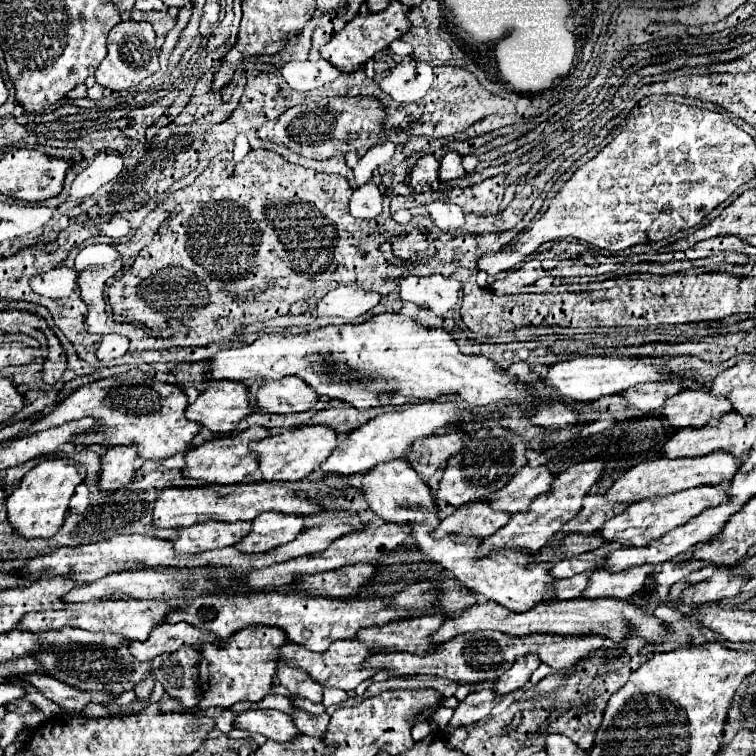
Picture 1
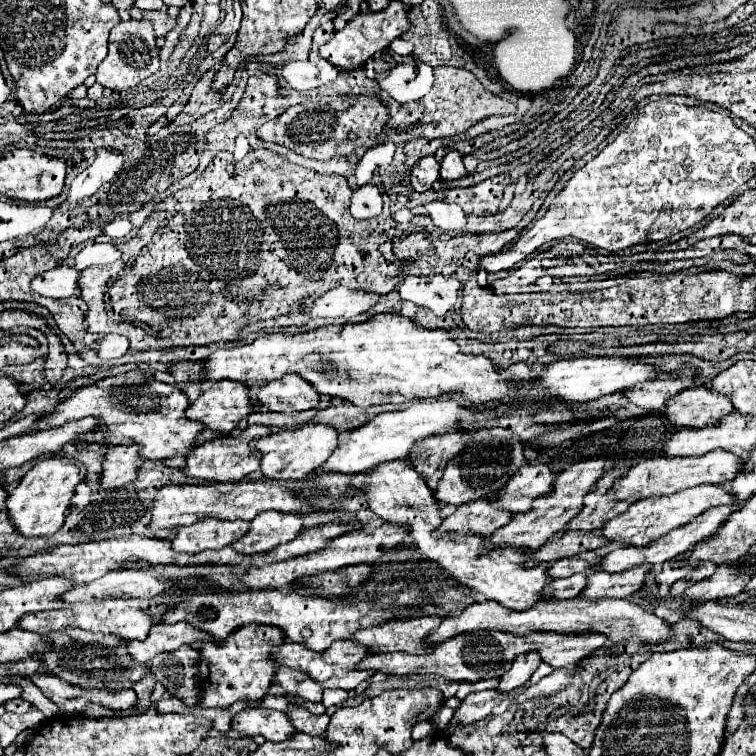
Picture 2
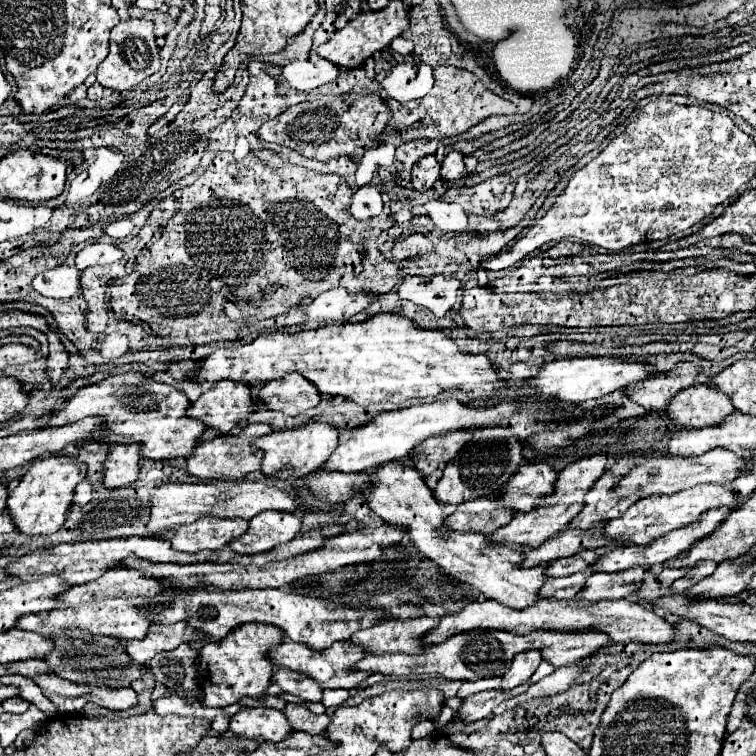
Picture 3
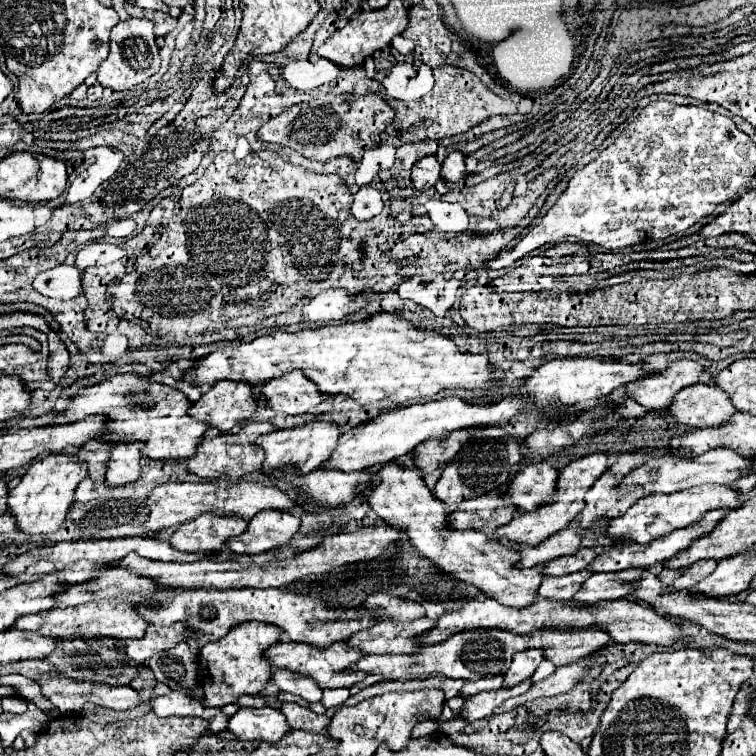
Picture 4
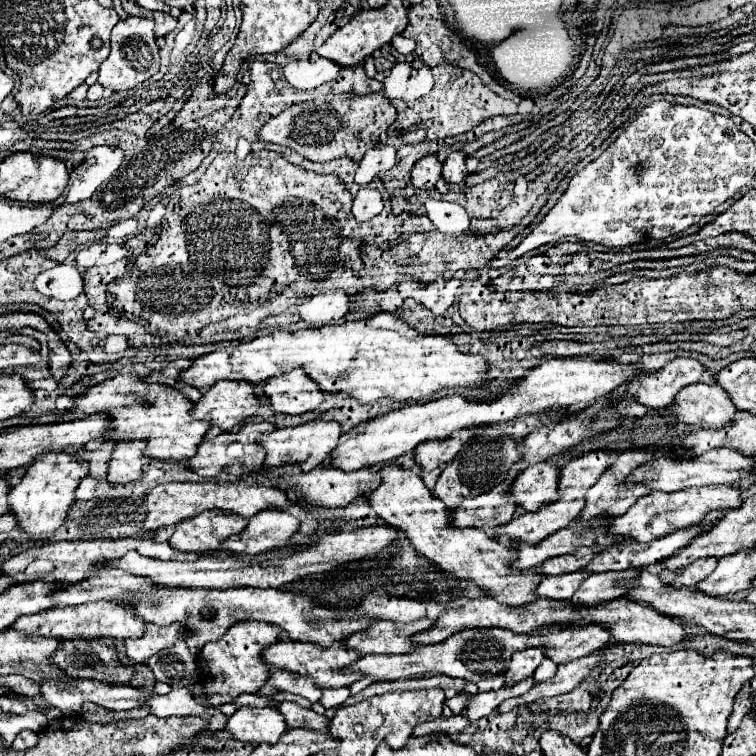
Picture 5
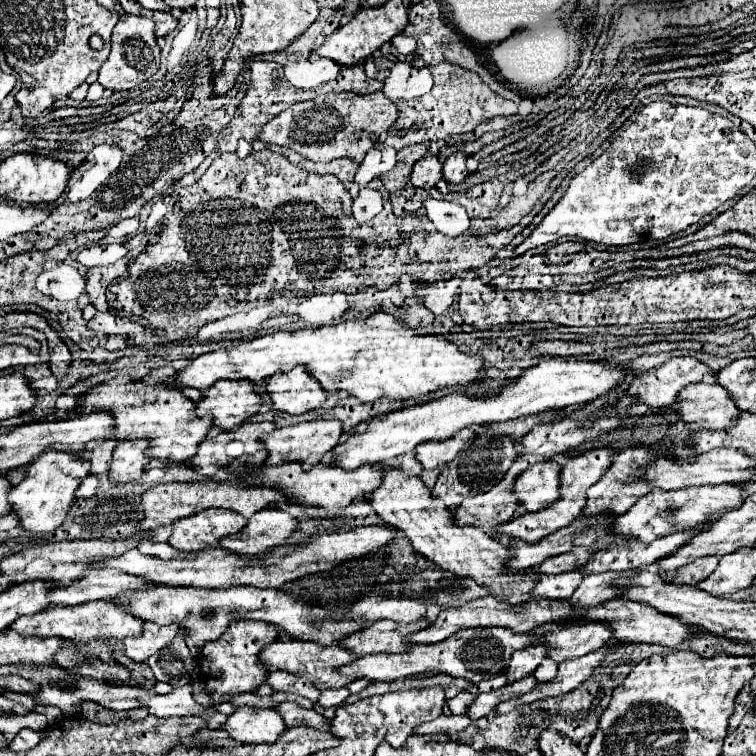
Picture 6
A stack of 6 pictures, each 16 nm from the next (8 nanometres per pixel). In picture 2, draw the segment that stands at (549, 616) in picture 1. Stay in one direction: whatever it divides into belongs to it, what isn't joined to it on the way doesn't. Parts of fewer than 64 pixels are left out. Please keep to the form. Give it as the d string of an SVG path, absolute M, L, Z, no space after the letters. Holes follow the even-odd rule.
M572 598L572 600L544 600L544 604L536 604L536 608L530 608L528 612L512 612L492 600L488 602L476 602L468 608L464 608L458 616L446 616L442 618L442 624L428 642L442 644L458 634L466 632L478 632L478 630L500 630L514 636L526 636L530 632L556 632L556 634L604 634L612 642L620 644L620 640L638 638L650 644L664 642L672 636L670 624L654 616L652 612L644 612L644 608L636 608L630 600L584 600L584 598Z

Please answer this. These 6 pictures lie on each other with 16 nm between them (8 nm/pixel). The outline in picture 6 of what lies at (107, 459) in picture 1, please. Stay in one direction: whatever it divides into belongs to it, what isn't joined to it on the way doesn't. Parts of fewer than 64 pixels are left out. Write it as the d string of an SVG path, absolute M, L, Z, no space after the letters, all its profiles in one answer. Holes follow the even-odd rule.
M122 440L112 454L108 478L114 484L126 484L126 482L138 482L144 474L146 456L144 450L148 448L146 440Z

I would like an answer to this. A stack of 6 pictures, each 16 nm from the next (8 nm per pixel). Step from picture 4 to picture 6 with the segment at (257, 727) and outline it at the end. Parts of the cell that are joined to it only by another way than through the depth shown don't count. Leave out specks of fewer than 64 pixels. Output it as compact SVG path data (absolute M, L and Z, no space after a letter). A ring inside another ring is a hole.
M242 706L228 718L224 730L244 744L274 744L286 724L274 708Z

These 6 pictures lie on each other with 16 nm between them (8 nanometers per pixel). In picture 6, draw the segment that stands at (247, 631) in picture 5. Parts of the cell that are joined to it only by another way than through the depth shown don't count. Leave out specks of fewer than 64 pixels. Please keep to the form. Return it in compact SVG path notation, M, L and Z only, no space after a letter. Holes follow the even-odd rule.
M240 620L240 624L232 624L228 632L216 642L206 642L200 652L200 676L206 684L206 692L212 698L212 704L230 702L232 696L242 692L256 692L264 680L268 678L268 668L260 662L260 652L264 646L278 640L280 630L270 624L260 624L254 620Z

